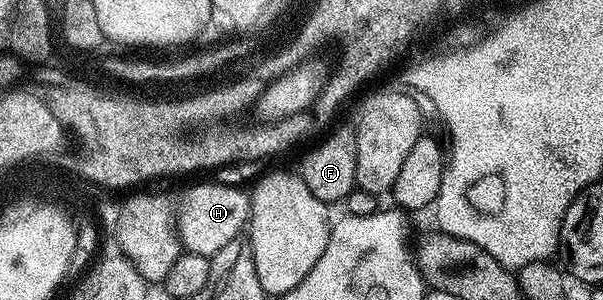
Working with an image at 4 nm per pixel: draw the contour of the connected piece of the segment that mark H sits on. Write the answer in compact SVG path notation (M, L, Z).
M195 185L187 193L177 228L181 245L188 253L212 257L225 243L243 237L251 219L251 198L231 185Z

